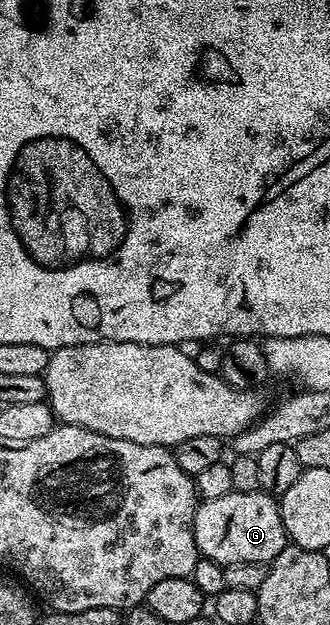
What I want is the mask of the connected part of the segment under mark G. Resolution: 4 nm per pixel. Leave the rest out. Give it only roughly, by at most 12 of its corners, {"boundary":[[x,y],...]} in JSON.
{"boundary":[[231,491],[196,508],[201,556],[271,564],[289,546],[267,491]]}

